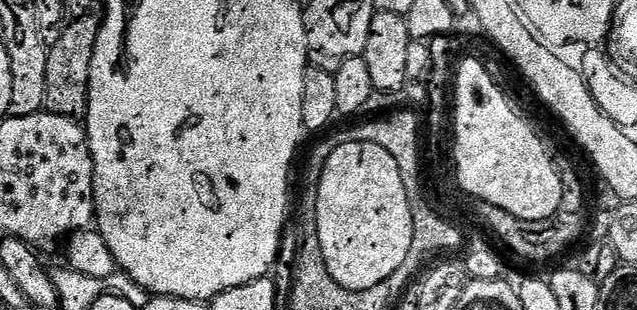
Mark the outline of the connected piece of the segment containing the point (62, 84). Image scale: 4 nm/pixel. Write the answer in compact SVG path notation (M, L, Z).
M73 19L62 26L57 39L49 47L47 57L47 97L45 107L52 115L67 117L68 119L84 120L89 104L89 80L93 78L93 54L95 41L99 30L98 24L93 24L89 19Z

